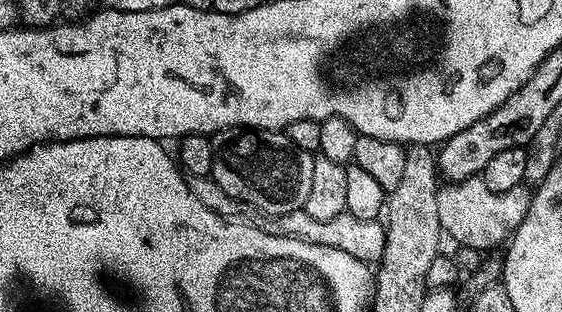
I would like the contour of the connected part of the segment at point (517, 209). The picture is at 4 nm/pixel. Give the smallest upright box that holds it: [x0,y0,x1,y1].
[438,176,532,249]

